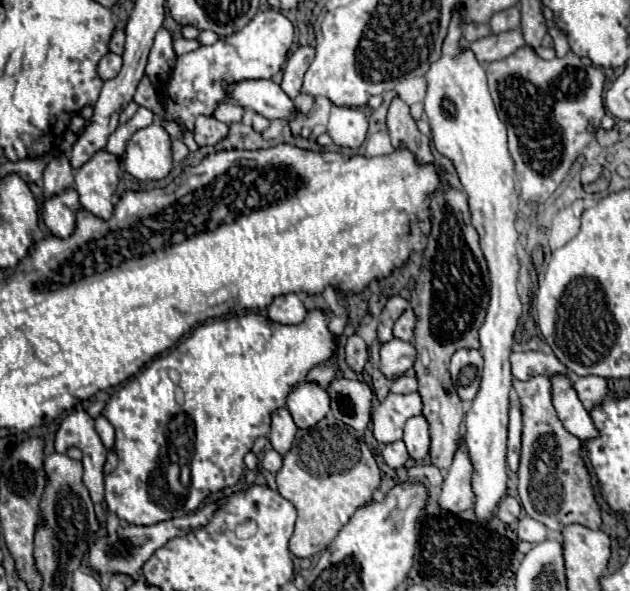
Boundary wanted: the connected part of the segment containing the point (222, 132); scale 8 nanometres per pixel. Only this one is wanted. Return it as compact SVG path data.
M198 116L194 124L194 140L198 146L214 146L222 138L226 138L228 126L218 122L214 116Z

